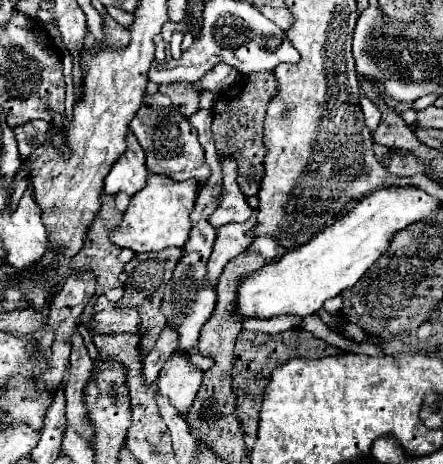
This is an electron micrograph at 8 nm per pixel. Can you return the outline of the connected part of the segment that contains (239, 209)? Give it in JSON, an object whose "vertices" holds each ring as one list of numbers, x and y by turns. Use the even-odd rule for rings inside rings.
{"vertices":[[222,158,222,168,224,168,224,190,222,190,222,200,220,206,210,214,210,224,214,228,220,228,230,222,244,222,252,216,252,208,246,202,246,196,238,188,238,170,236,170,236,160]]}

